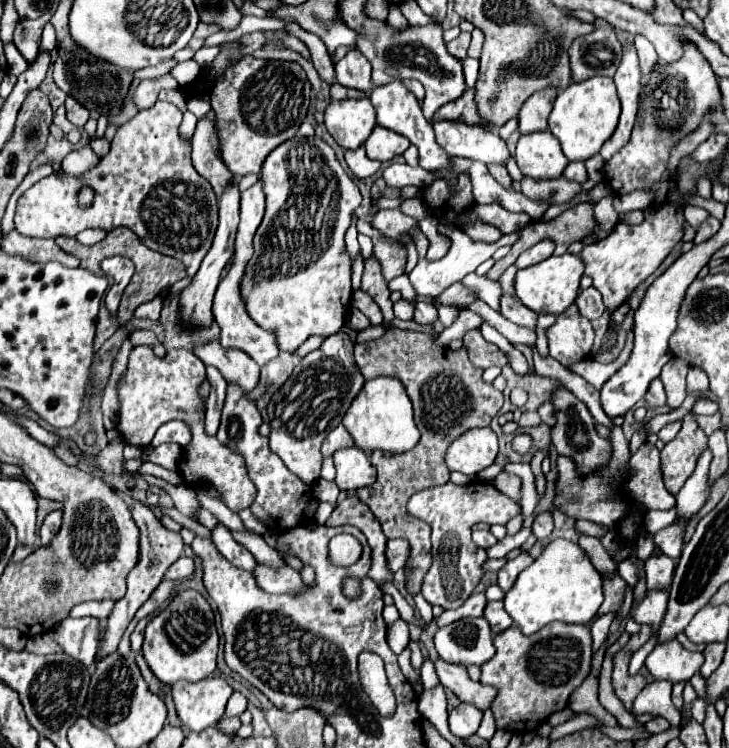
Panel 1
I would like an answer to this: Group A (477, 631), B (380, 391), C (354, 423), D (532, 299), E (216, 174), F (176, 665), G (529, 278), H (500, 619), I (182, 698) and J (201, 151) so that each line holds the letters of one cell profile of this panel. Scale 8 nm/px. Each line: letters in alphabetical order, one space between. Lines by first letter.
A
B C
D G
E J
F
H
I

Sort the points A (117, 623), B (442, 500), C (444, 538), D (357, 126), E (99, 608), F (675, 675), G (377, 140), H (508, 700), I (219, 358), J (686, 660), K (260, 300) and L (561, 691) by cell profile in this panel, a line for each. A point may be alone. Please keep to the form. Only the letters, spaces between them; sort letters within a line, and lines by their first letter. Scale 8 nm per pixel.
A
B C
D
E
F J
G
H L
I
K

